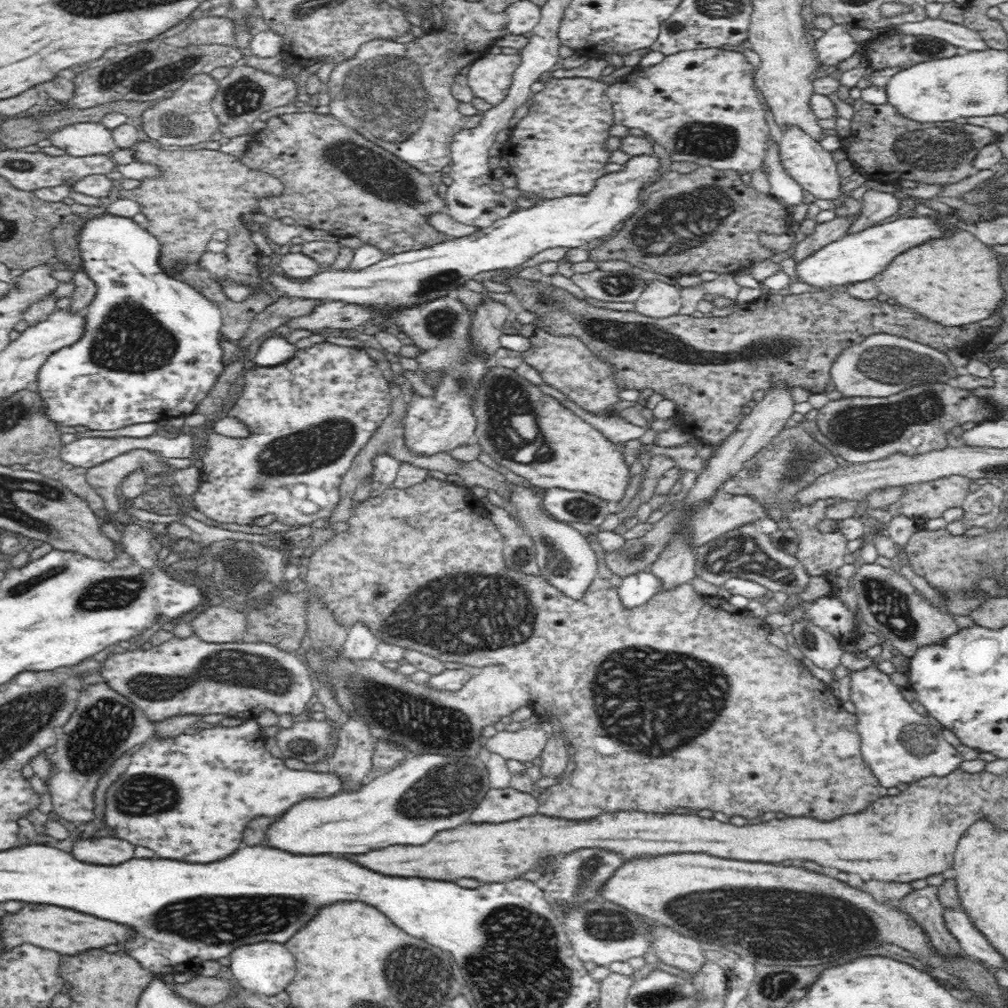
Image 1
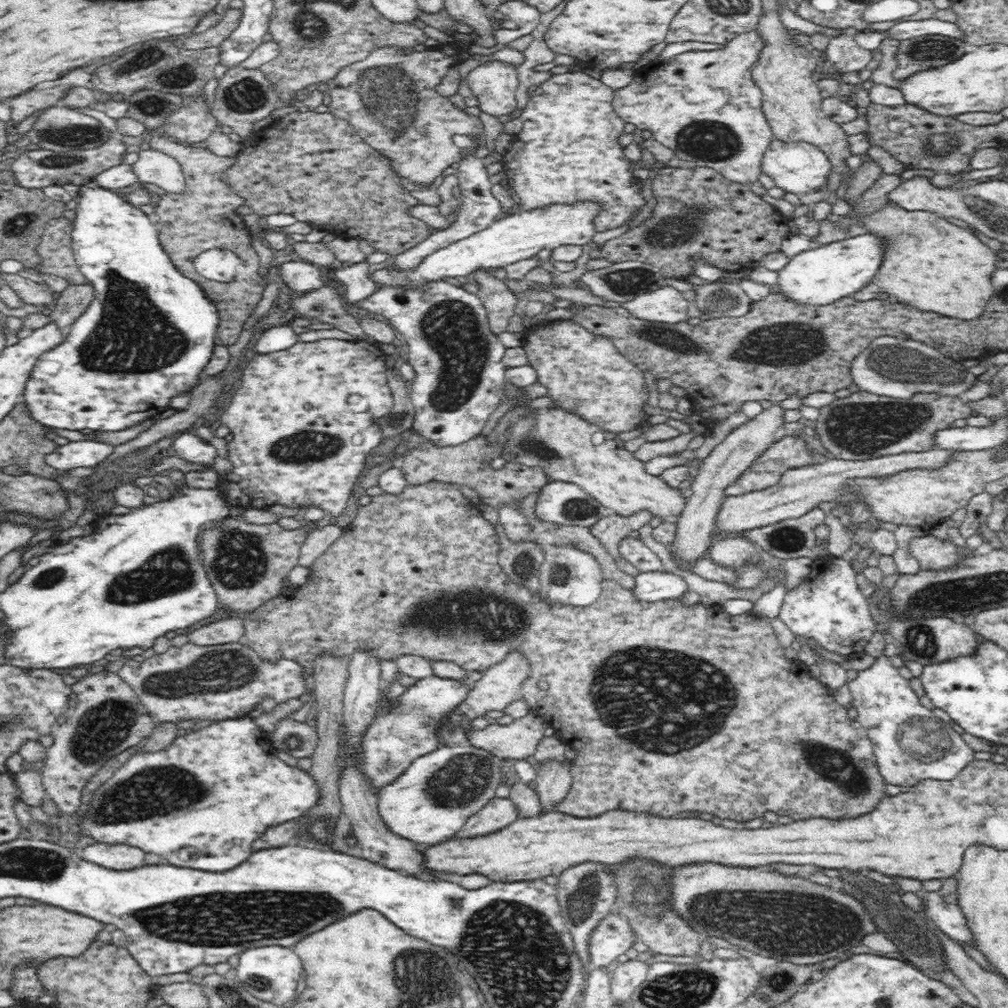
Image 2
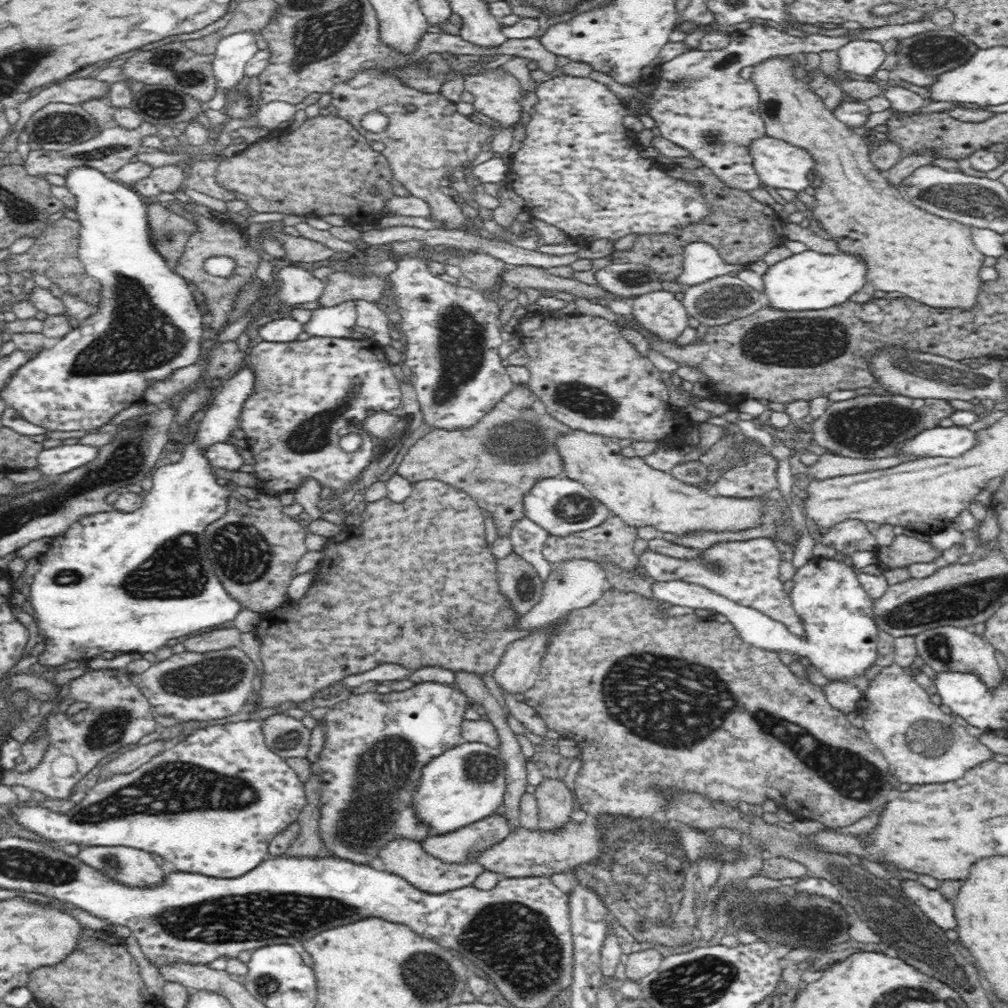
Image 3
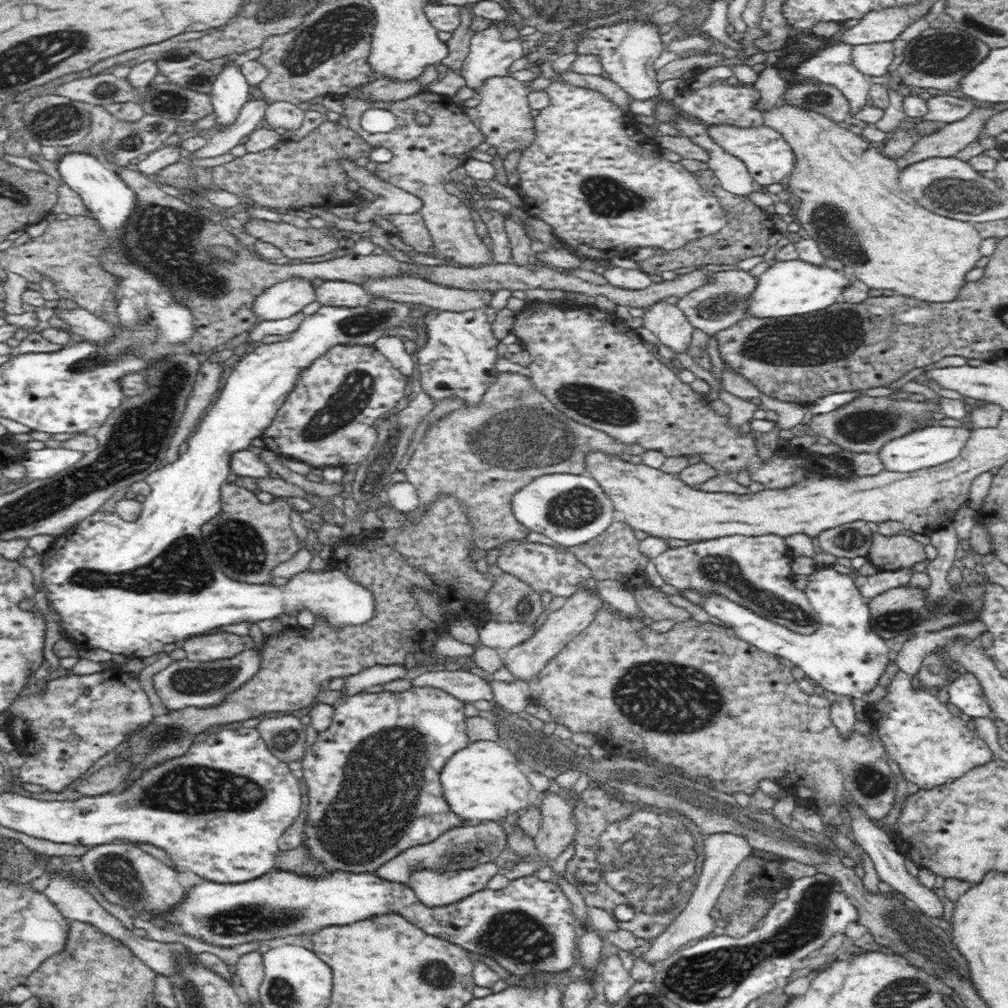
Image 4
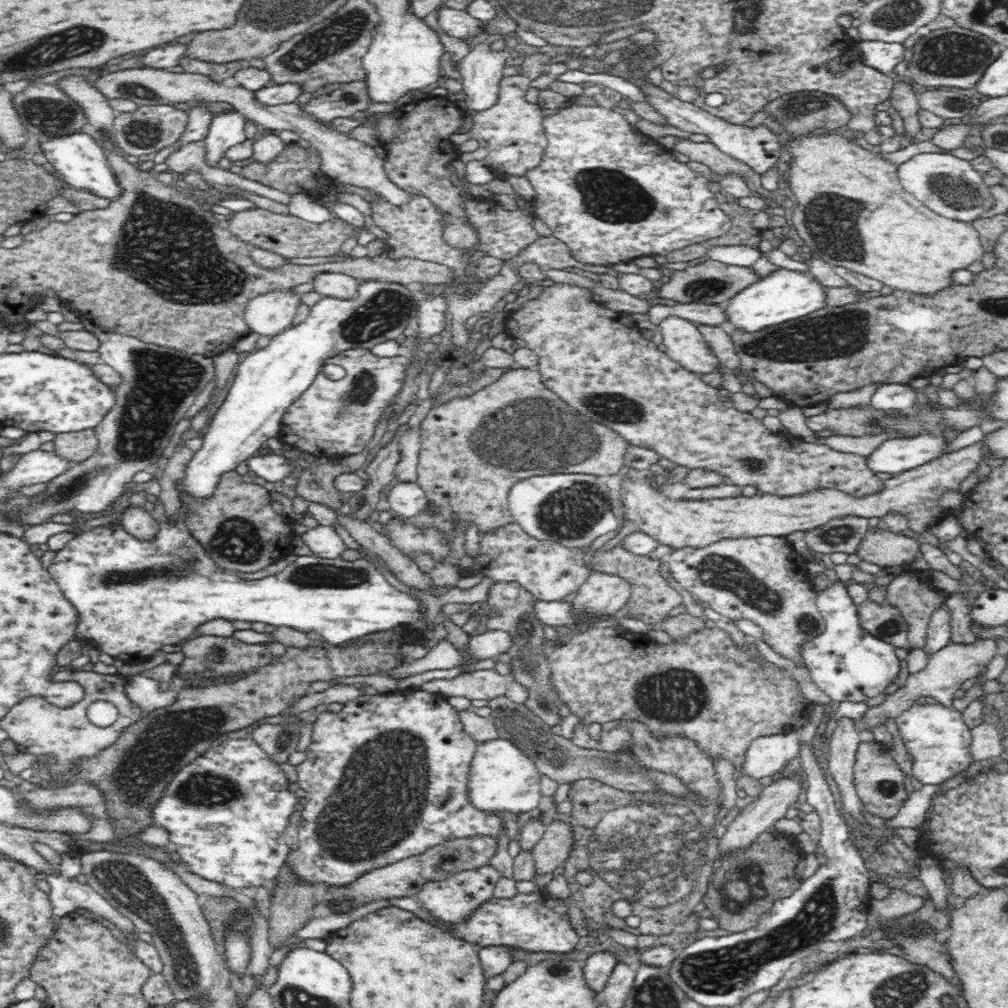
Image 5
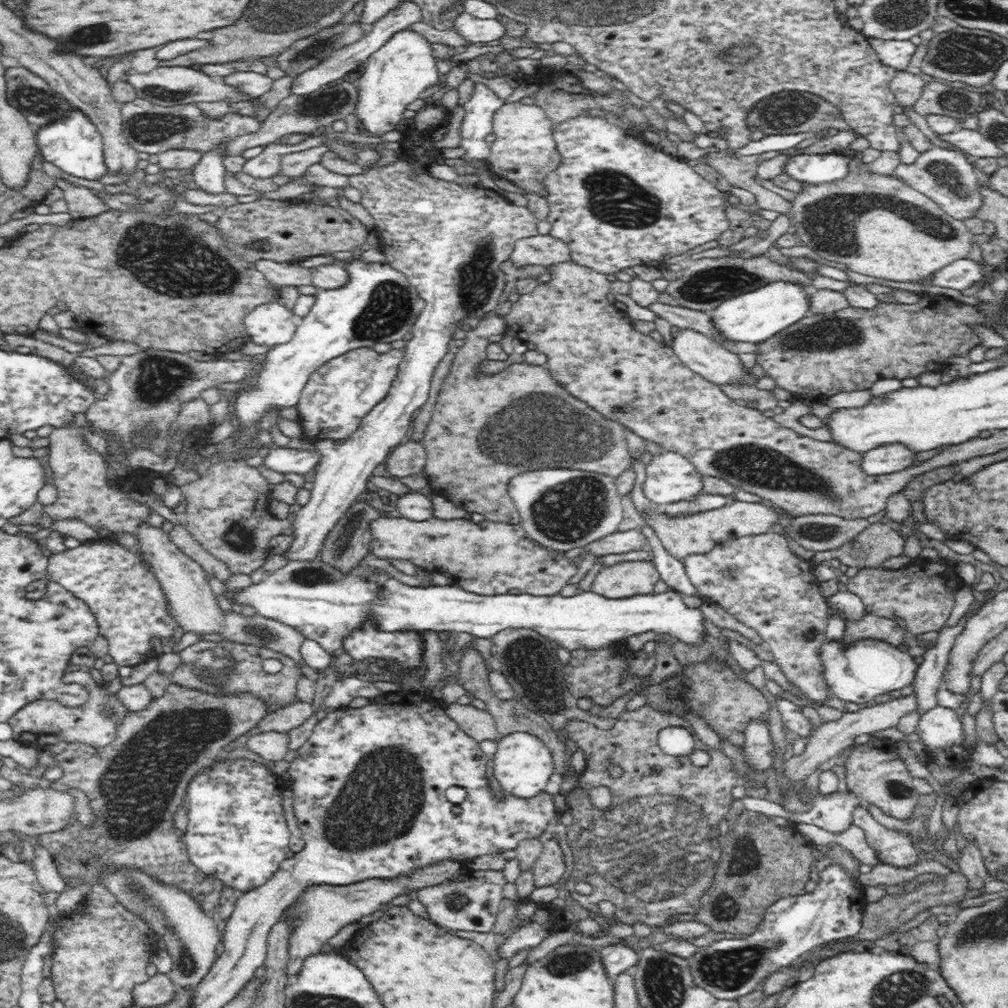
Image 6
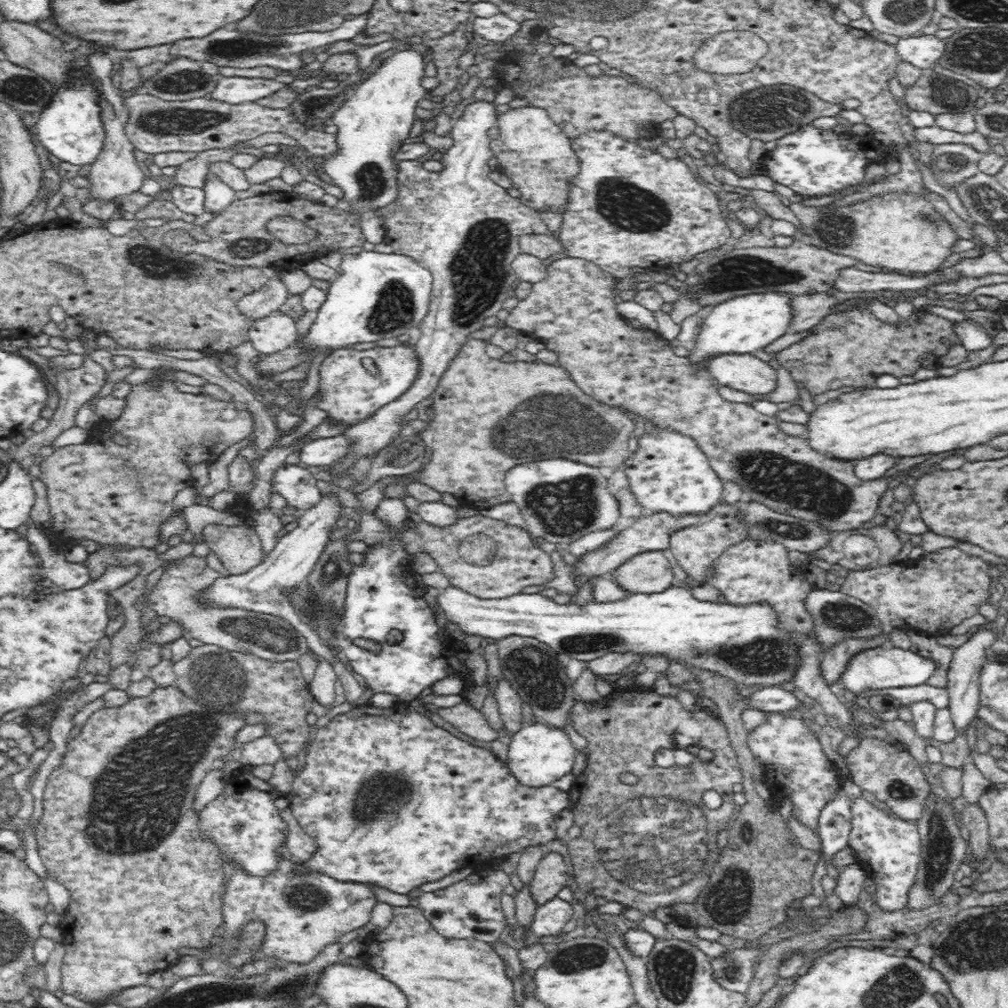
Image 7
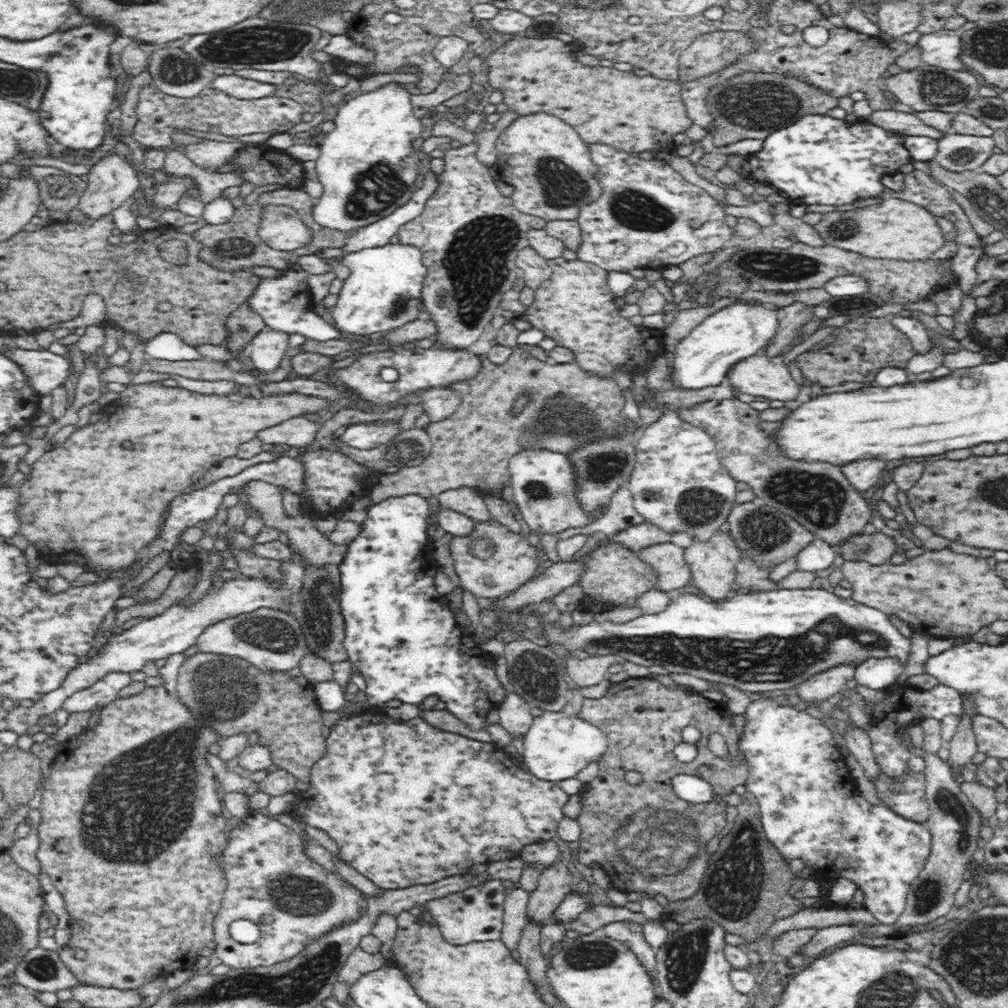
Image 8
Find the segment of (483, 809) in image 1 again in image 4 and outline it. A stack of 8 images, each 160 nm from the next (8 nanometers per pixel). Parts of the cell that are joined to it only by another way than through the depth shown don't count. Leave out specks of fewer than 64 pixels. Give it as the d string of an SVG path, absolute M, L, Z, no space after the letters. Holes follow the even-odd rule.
M486 821L477 825L467 825L462 828L454 828L442 834L430 844L422 844L414 848L408 848L392 861L380 866L373 874L387 881L394 881L409 886L409 877L420 870L432 870L437 874L458 871L459 869L472 869L485 863L494 863L504 848L507 848L507 833L510 828L503 828L503 824L497 821Z

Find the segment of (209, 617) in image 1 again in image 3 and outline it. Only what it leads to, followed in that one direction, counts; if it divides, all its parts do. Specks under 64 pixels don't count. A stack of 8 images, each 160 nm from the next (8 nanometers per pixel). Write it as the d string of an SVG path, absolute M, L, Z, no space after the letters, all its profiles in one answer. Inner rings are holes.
M222 628L212 630L206 634L192 636L183 641L185 650L188 652L214 652L222 649L240 647L241 633L236 628Z

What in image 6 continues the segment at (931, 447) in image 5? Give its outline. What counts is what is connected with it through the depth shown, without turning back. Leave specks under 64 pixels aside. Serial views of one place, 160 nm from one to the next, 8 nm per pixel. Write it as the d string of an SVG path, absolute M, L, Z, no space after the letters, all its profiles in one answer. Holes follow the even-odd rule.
M902 444L896 446L880 446L870 452L865 452L862 456L862 470L869 475L883 475L914 464L914 453Z

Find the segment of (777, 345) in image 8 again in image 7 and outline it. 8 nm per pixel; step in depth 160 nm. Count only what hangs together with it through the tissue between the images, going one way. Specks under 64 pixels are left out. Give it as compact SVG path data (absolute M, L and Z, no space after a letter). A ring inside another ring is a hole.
M825 293L811 295L793 295L790 304L793 309L793 319L790 320L787 332L802 332L813 329L822 318L830 314L830 308L840 300Z

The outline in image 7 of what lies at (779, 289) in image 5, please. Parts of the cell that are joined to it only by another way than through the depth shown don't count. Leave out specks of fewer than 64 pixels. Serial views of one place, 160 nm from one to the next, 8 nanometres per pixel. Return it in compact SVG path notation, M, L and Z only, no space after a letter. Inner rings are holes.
M767 292L754 293L746 296L717 303L712 311L701 321L698 334L695 334L694 348L686 357L691 364L707 370L707 364L712 358L726 354L754 354L764 349L774 340L787 332L790 320L793 319L791 294Z

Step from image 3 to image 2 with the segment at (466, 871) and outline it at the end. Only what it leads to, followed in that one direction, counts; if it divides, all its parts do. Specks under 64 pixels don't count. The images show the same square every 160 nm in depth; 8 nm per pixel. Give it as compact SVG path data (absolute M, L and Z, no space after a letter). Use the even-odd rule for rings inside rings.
M352 765L346 766L339 777L339 797L344 818L350 822L351 832L358 837L360 842L360 854L364 860L381 865L382 867L393 869L408 876L422 878L425 881L454 881L460 882L460 875L455 874L429 874L424 870L424 853L419 844L411 843L410 840L401 839L392 834L390 830L382 824L379 816L379 809L376 807L376 796L372 793L372 785L368 783L366 775L358 771Z

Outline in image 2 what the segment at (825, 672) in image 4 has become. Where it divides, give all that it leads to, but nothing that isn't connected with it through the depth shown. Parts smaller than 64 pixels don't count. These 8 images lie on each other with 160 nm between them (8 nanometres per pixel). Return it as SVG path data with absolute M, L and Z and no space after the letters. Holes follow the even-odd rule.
M848 556L813 559L810 574L798 586L786 591L781 620L794 635L814 639L825 654L836 653L850 659L864 655L878 624L871 604L860 592L856 575ZM641 572L635 577L633 592L638 600L656 602L684 596L690 590L682 577L664 572Z

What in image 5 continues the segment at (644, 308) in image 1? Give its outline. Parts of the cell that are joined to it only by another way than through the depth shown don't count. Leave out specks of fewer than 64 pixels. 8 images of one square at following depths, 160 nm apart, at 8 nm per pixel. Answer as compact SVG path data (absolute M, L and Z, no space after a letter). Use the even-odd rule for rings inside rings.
M670 316L658 328L662 331L666 355L680 367L700 376L721 370L716 351L692 321Z

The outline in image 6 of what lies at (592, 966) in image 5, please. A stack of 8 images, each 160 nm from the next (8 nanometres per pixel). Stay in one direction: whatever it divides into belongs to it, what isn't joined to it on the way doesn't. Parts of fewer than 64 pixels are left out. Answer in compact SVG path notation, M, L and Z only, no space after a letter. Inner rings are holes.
M623 941L602 947L599 953L606 967L606 973L612 979L629 972L640 960L638 951Z

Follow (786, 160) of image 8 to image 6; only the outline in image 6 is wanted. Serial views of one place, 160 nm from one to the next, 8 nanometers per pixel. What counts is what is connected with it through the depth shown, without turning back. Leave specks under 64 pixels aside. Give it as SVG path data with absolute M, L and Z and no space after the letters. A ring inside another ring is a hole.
M842 153L796 154L796 156L790 156L788 161L784 162L782 172L804 185L823 185L847 177L850 161L852 161L850 157L846 157L846 154Z

